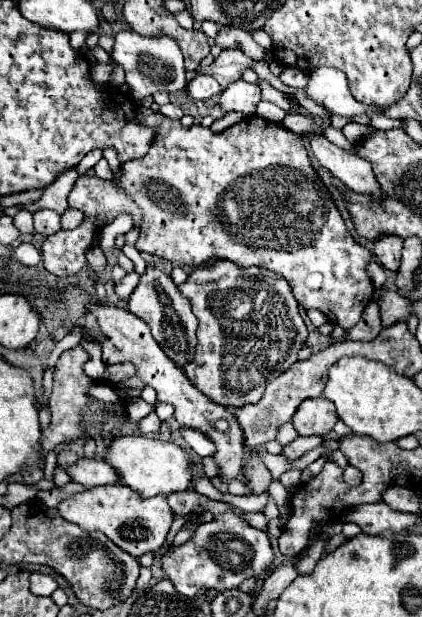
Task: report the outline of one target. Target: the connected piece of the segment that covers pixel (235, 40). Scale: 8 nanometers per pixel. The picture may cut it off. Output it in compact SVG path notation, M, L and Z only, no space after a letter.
M222 26L222 30L216 36L216 44L220 48L238 48L244 54L248 54L248 58L252 58L252 60L264 60L264 54L266 54L262 50L262 46L256 46L250 32L232 28L232 26Z

